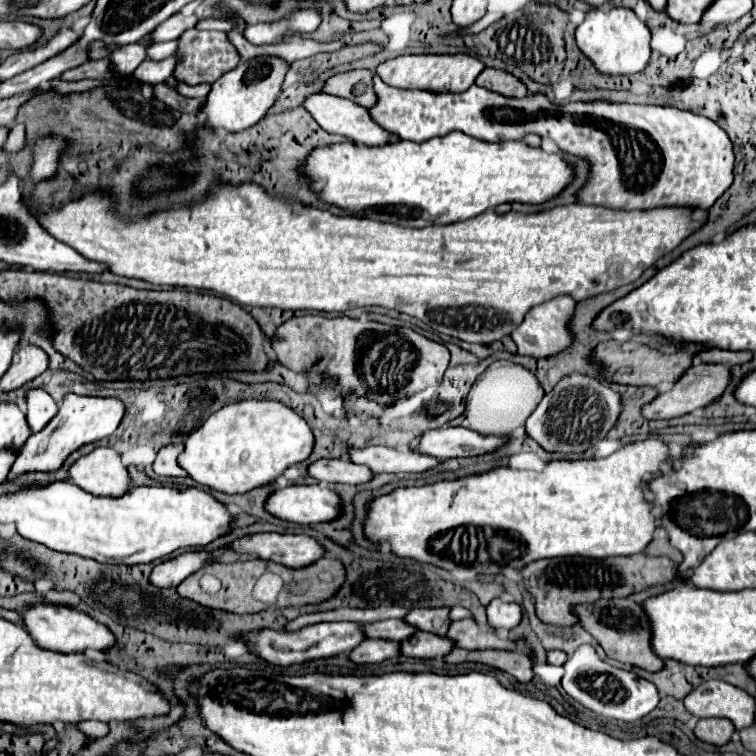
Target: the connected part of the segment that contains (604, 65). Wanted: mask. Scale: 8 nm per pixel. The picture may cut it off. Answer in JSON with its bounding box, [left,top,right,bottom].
[575,6,651,74]

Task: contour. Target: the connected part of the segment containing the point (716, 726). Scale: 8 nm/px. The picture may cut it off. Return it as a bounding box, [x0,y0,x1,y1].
[695,718,735,746]

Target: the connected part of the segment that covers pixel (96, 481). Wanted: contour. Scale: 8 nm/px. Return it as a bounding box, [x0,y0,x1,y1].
[69,446,129,496]

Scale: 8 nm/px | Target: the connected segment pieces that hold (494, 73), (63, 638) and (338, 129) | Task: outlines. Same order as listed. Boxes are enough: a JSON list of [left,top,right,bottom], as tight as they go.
[[475,68,527,96],[21,604,115,652],[303,92,391,146]]

